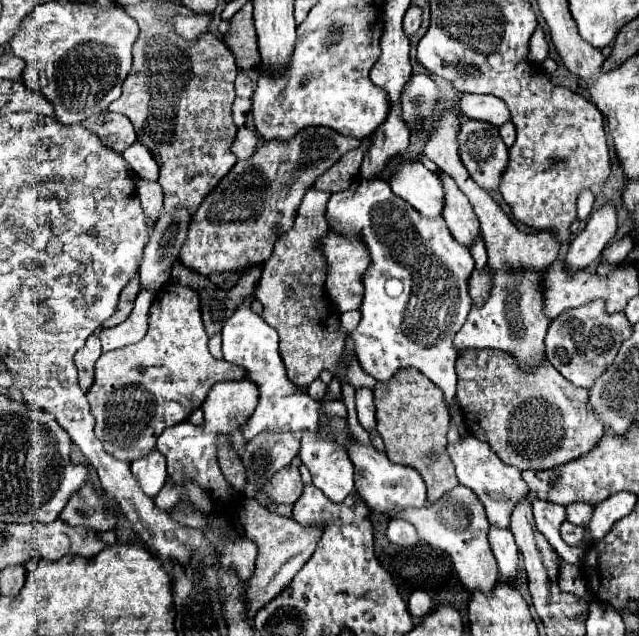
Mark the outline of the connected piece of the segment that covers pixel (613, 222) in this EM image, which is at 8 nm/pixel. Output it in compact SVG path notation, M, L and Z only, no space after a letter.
M605 204L601 210L593 212L585 230L575 236L569 246L567 258L563 260L567 274L575 274L579 270L597 264L605 246L613 240L617 232L617 216L611 204Z

